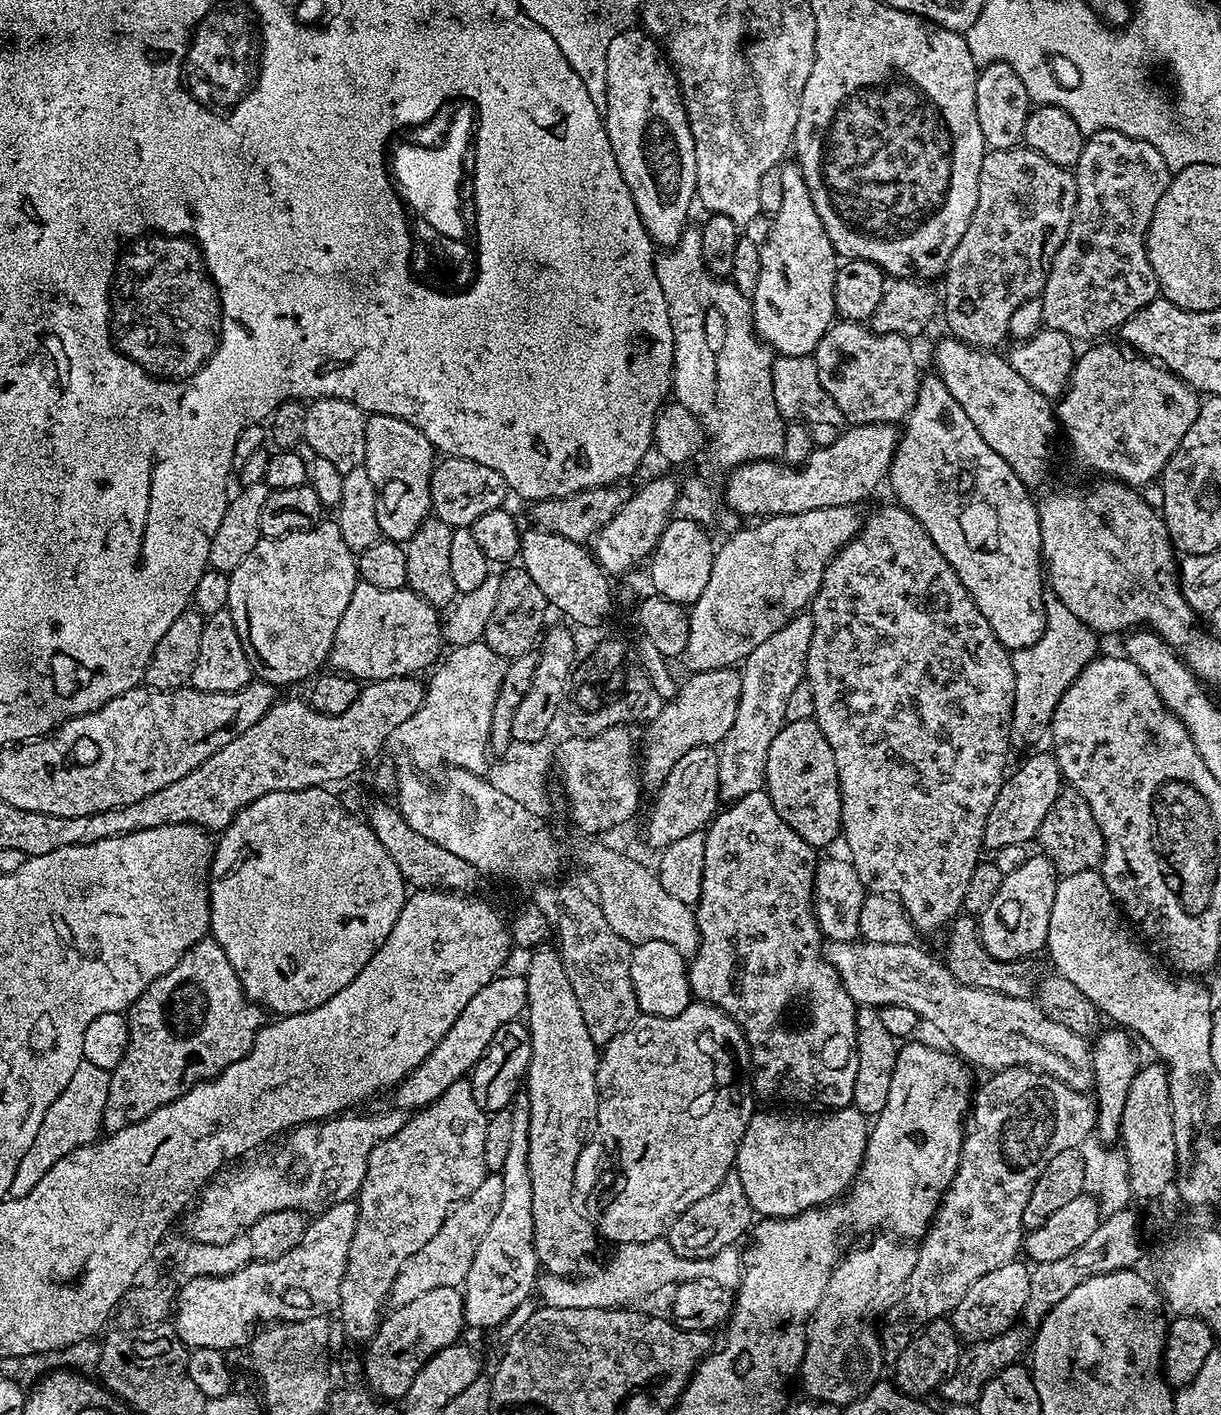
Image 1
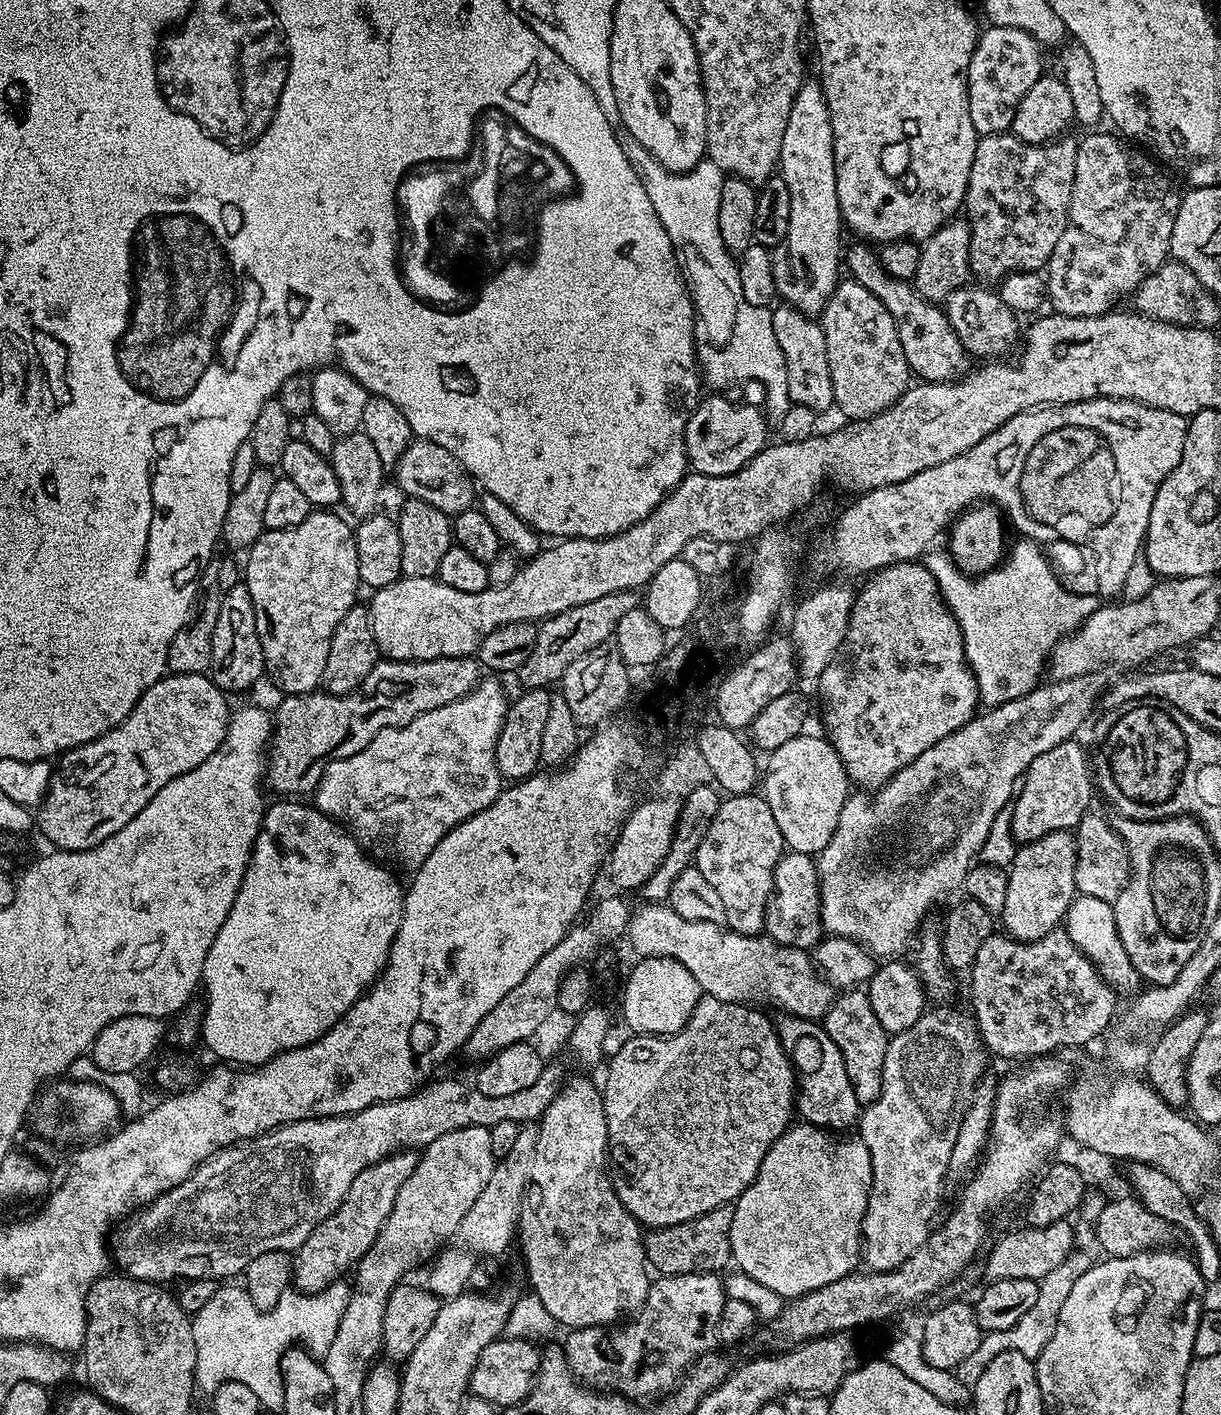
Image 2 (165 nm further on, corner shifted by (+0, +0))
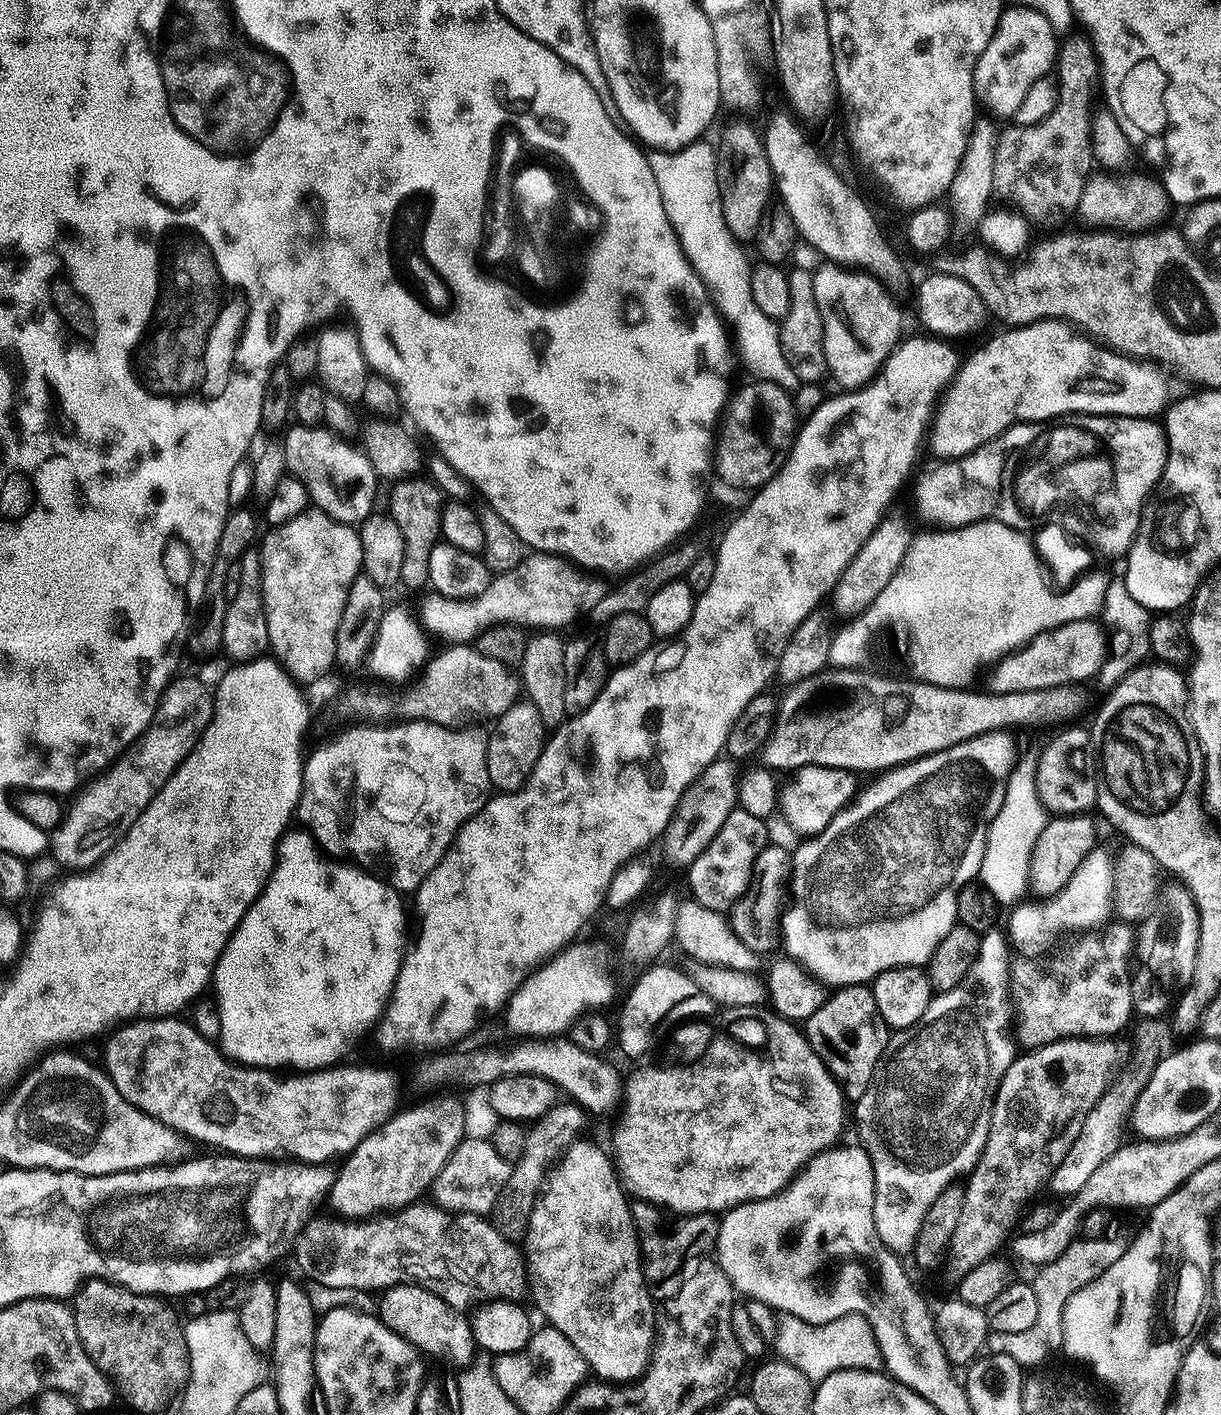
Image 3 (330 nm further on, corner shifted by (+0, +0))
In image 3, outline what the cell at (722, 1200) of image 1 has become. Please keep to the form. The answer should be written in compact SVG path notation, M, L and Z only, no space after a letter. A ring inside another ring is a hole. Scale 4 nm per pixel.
M636 1198L631 1201L630 1207L632 1222L636 1227L636 1238L640 1241L640 1259L644 1270L644 1281L648 1283L648 1292L652 1295L653 1301L669 1300L671 1296L678 1294L680 1289L682 1279L680 1267L687 1260L695 1261L715 1249L720 1220L711 1212L684 1214L668 1232L667 1226L664 1225L665 1213L657 1205Z

